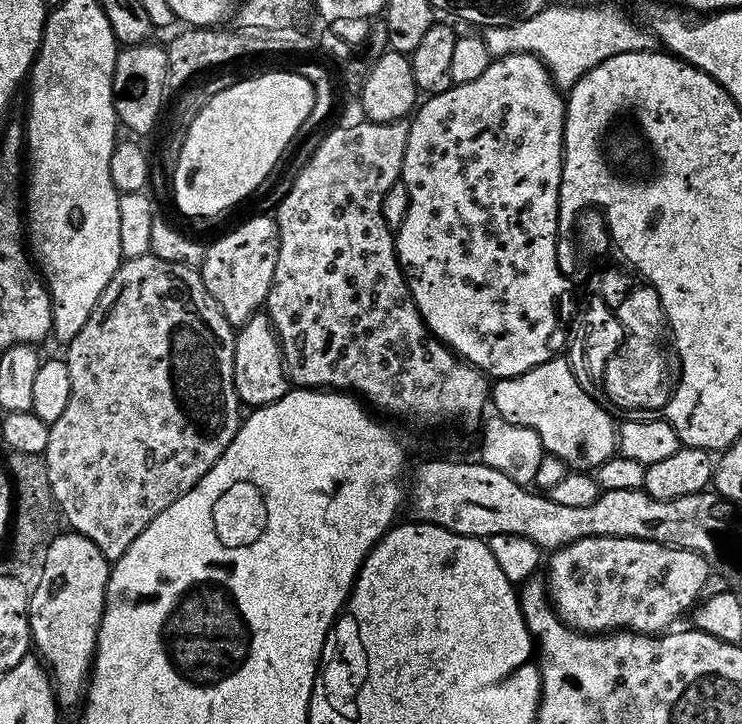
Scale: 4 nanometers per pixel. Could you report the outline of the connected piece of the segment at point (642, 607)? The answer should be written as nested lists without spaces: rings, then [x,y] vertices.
[[[578,538],[578,542],[557,548],[549,556],[552,557],[546,560],[546,583],[556,615],[577,632],[589,634],[607,634],[617,630],[660,634],[671,629],[675,625],[672,623],[692,603],[695,605],[701,599],[702,582],[706,582],[710,573],[710,562],[702,554],[642,538]]]

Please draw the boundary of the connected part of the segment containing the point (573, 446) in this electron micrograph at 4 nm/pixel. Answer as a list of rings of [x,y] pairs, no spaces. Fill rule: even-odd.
[[[564,358],[542,362],[526,370],[526,374],[496,380],[490,388],[490,404],[496,407],[495,415],[534,430],[542,440],[545,453],[549,457],[557,456],[572,470],[596,470],[617,451],[617,421],[612,421],[613,413],[600,402],[579,385],[574,370]]]

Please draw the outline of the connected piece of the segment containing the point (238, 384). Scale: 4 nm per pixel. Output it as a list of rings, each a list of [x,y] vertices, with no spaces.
[[[267,311],[256,312],[246,323],[239,325],[236,332],[234,390],[241,405],[252,410],[278,402],[290,390],[288,373],[284,370],[284,356],[280,353],[280,339],[276,337]]]

